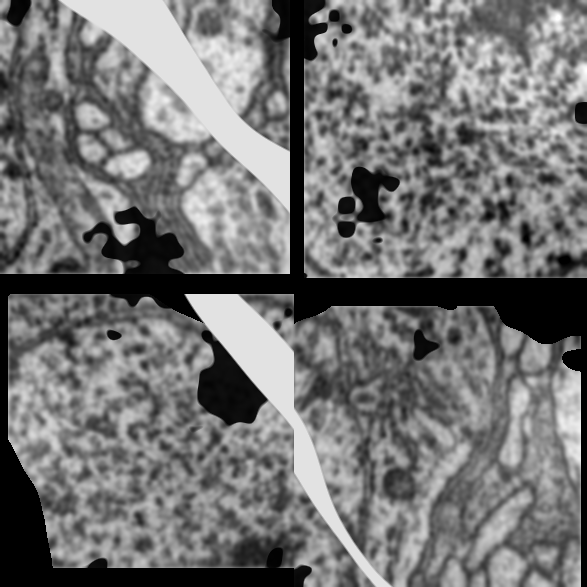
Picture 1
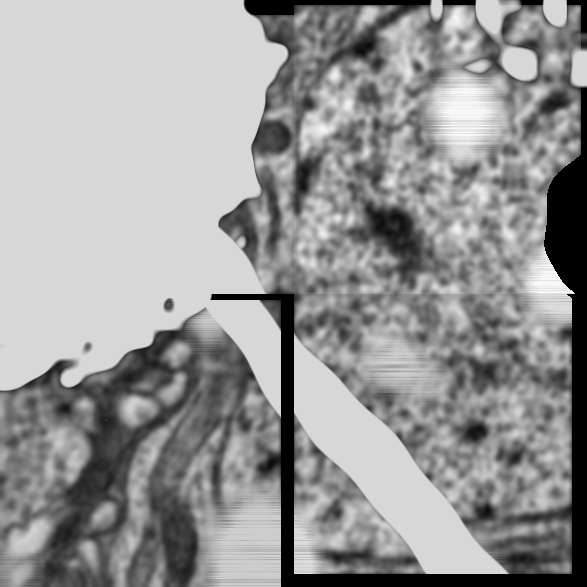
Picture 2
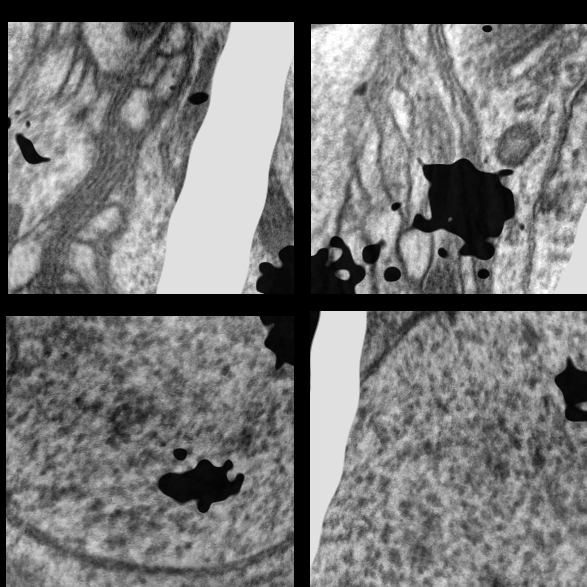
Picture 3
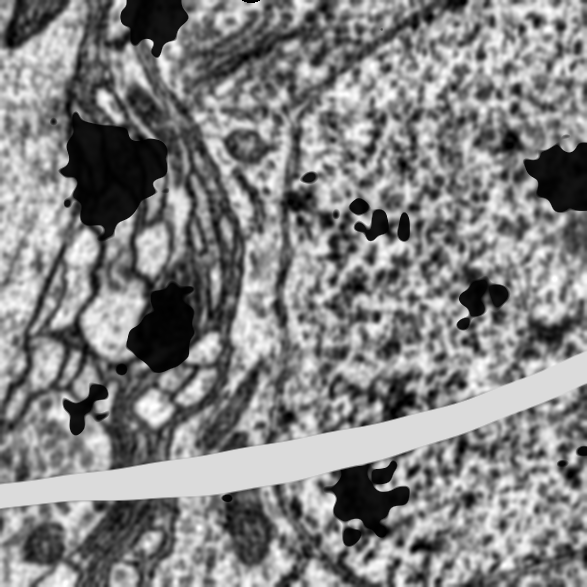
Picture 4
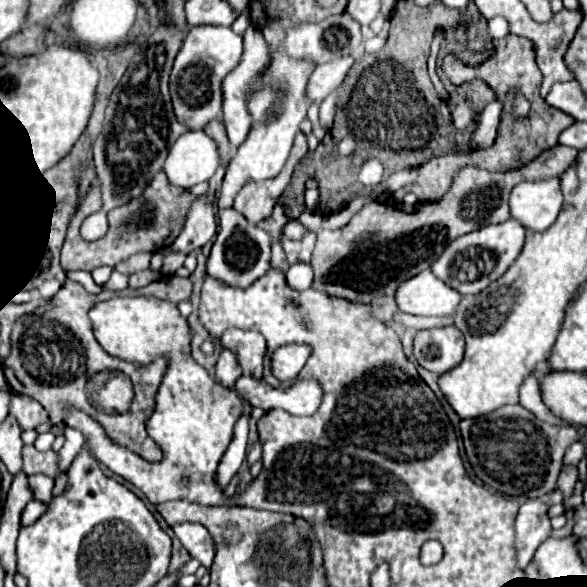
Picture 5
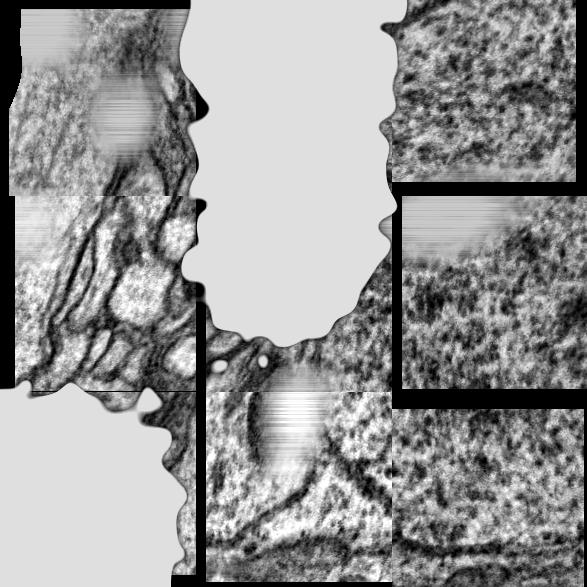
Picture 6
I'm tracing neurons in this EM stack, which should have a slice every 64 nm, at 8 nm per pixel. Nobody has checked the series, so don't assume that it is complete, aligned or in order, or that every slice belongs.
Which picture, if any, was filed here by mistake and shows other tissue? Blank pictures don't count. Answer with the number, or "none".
5

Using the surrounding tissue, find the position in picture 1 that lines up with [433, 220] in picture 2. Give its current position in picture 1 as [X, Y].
[205, 546]

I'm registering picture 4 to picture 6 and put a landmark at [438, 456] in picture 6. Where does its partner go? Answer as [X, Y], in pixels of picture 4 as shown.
[424, 506]

